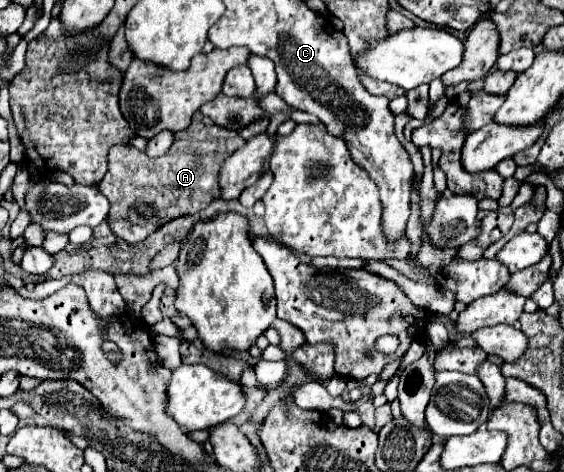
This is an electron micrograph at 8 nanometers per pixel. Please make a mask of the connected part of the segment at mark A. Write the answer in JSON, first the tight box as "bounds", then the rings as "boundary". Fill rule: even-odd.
{"bounds":[98,112,244,244],"boundary":[[[196,112],[192,124],[184,130],[184,140],[178,138],[172,152],[162,158],[148,158],[134,146],[114,148],[114,152],[110,152],[110,168],[98,184],[98,190],[110,200],[108,224],[112,232],[128,244],[138,244],[166,222],[198,214],[212,200],[222,198],[218,184],[220,168],[226,158],[244,144],[244,138],[236,130],[222,128]]]}

